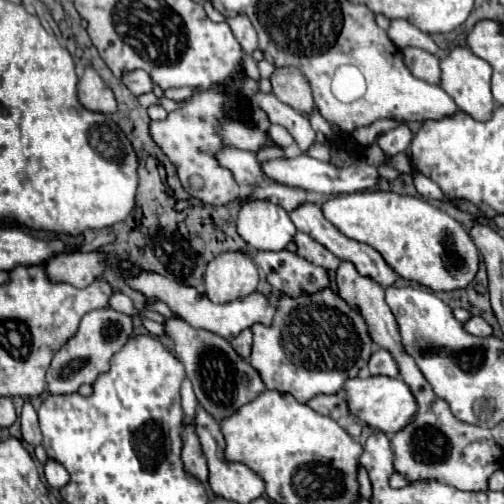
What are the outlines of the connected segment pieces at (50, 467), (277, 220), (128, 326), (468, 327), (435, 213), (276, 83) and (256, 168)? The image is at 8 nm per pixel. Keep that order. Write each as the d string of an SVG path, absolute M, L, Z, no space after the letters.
M48 459L48 461L44 463L44 477L46 477L48 485L50 485L50 487L56 487L56 489L60 489L60 487L64 487L64 485L68 483L68 473L66 473L66 469L64 469L60 463L52 461L52 459Z
M262 199L242 201L236 227L238 235L256 251L282 251L296 233L290 215L282 207Z
M112 307L94 309L86 313L80 321L76 335L52 359L52 365L46 375L50 393L76 393L82 383L92 385L100 373L106 373L110 369L112 355L126 345L132 331L134 331L132 317L126 313L114 311Z
M470 317L462 327L464 327L464 331L468 331L470 335L476 335L476 337L490 337L492 335L492 327L482 317Z
M360 191L324 201L322 211L346 237L374 247L400 277L432 291L462 289L478 273L480 253L468 231L426 199L392 191Z
M278 67L272 77L272 93L286 105L300 113L310 113L314 109L314 99L308 81L296 67Z
M224 147L216 151L216 161L220 163L220 167L232 171L236 183L240 185L260 185L262 181L266 181L256 157L248 151L240 151L236 147Z

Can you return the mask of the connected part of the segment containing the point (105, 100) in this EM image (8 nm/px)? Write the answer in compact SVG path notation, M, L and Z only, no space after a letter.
M86 67L82 79L78 81L78 99L90 111L98 111L98 113L116 111L116 99L112 89L106 87L102 77L92 67Z

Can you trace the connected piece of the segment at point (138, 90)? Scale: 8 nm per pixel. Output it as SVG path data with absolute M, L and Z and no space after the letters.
M138 69L138 71L132 71L132 73L126 73L126 75L122 77L122 81L124 81L124 85L126 85L134 95L150 93L152 87L154 87L150 75L148 75L146 71L140 71L140 69Z

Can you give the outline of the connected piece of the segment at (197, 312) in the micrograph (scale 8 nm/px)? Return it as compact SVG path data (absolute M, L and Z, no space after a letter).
M140 273L138 277L128 277L128 283L130 283L130 287L138 289L146 297L156 297L156 299L164 301L174 313L178 313L192 327L204 329L204 331L212 331L212 333L216 333L216 335L220 335L224 339L232 339L232 337L240 335L240 331L252 327L254 323L264 323L264 325L272 323L272 317L276 313L276 307L272 305L270 297L262 295L258 291L252 293L252 295L234 299L230 303L218 305L218 303L212 303L204 291L180 285L178 281L164 279L162 275L156 275L156 273Z

